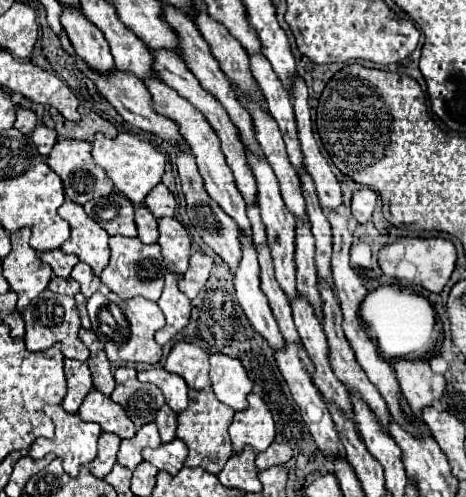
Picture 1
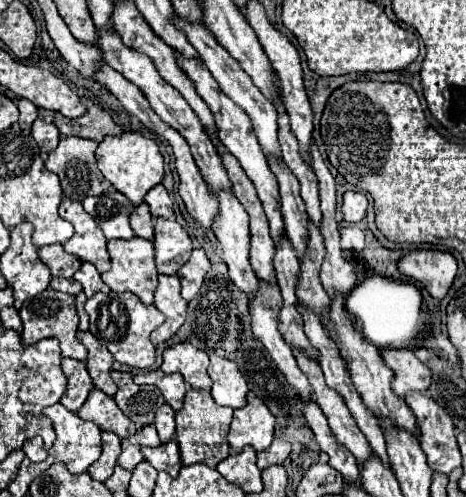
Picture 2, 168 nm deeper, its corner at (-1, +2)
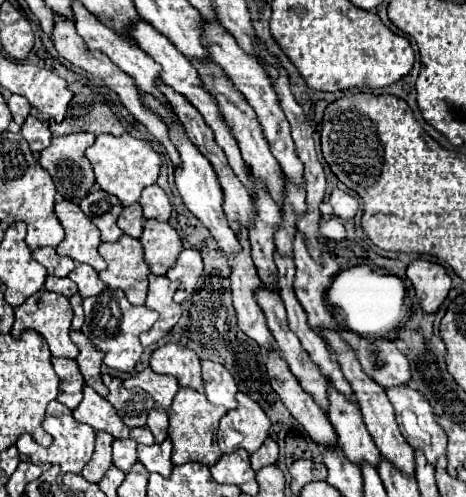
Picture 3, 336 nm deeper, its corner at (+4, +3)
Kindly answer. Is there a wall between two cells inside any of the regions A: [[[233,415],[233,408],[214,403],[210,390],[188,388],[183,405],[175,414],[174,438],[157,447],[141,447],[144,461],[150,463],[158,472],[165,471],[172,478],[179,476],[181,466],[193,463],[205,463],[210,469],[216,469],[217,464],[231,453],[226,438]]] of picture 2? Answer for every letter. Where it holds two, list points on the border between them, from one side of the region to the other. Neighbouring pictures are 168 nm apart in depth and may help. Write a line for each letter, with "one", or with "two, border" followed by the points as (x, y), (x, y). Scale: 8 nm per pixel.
A: two, border (174, 437), (178, 445), (178, 455), (182, 465)

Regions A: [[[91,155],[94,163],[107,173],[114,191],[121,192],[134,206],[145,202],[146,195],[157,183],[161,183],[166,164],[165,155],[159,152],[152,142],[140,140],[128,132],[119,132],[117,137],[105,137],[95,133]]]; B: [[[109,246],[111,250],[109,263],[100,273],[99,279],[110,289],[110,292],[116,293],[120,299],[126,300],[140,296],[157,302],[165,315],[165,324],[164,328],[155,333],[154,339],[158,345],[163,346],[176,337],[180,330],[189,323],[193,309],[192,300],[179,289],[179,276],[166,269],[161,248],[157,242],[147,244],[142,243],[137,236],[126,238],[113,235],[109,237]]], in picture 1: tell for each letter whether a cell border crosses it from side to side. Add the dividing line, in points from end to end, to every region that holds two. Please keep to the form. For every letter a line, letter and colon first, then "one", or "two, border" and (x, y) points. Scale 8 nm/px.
A: one
B: two, border (167, 271), (163, 277), (162, 291), (157, 301)

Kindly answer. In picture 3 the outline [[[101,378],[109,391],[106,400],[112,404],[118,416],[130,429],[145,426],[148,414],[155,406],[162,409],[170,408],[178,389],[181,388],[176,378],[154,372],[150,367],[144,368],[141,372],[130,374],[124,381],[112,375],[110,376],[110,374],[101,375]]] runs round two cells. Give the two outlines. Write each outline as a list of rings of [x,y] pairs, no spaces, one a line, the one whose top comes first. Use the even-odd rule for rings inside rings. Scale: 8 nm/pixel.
[[[150,367],[130,374],[127,379],[124,379],[123,386],[126,389],[145,390],[152,395],[156,406],[162,409],[170,408],[178,389],[181,388],[176,378],[154,372]]]
[[[110,374],[101,375],[101,378],[109,391],[106,400],[115,408],[124,424],[130,429],[145,426],[148,414],[156,406],[152,395],[140,388],[126,389],[120,378]]]

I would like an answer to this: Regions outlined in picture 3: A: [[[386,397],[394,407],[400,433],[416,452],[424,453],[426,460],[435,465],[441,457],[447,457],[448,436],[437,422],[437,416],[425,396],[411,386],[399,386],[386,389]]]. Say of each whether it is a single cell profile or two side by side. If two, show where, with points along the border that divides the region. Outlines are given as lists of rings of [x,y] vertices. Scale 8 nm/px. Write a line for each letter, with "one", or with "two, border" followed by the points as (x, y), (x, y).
A: one

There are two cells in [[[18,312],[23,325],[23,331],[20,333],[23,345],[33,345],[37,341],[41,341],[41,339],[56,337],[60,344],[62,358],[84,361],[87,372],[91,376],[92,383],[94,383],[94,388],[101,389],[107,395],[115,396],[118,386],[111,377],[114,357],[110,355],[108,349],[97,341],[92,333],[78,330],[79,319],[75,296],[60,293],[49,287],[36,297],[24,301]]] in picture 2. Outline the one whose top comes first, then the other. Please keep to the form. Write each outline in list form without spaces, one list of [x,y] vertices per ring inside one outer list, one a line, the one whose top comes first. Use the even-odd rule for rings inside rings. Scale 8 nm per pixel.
[[[49,287],[39,293],[39,295],[36,295],[36,297],[24,301],[18,312],[23,325],[23,331],[20,333],[23,345],[33,345],[37,341],[41,341],[41,339],[56,337],[60,344],[62,358],[71,358],[85,362],[88,351],[85,350],[84,345],[80,343],[76,336],[79,319],[75,296],[68,293],[60,293]]]
[[[78,330],[76,336],[88,351],[85,366],[94,383],[94,388],[101,389],[107,395],[115,396],[118,386],[111,377],[114,357],[89,331]]]

